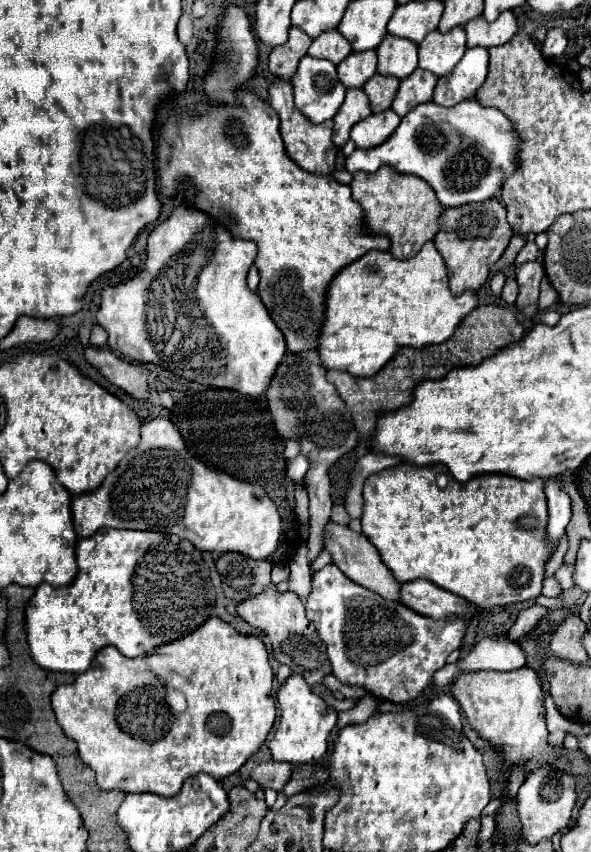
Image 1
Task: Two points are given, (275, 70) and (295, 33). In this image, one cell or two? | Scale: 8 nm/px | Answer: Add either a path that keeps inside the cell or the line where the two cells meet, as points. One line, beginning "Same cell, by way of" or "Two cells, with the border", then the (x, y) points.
Same cell, by way of (278, 71), (293, 62)

